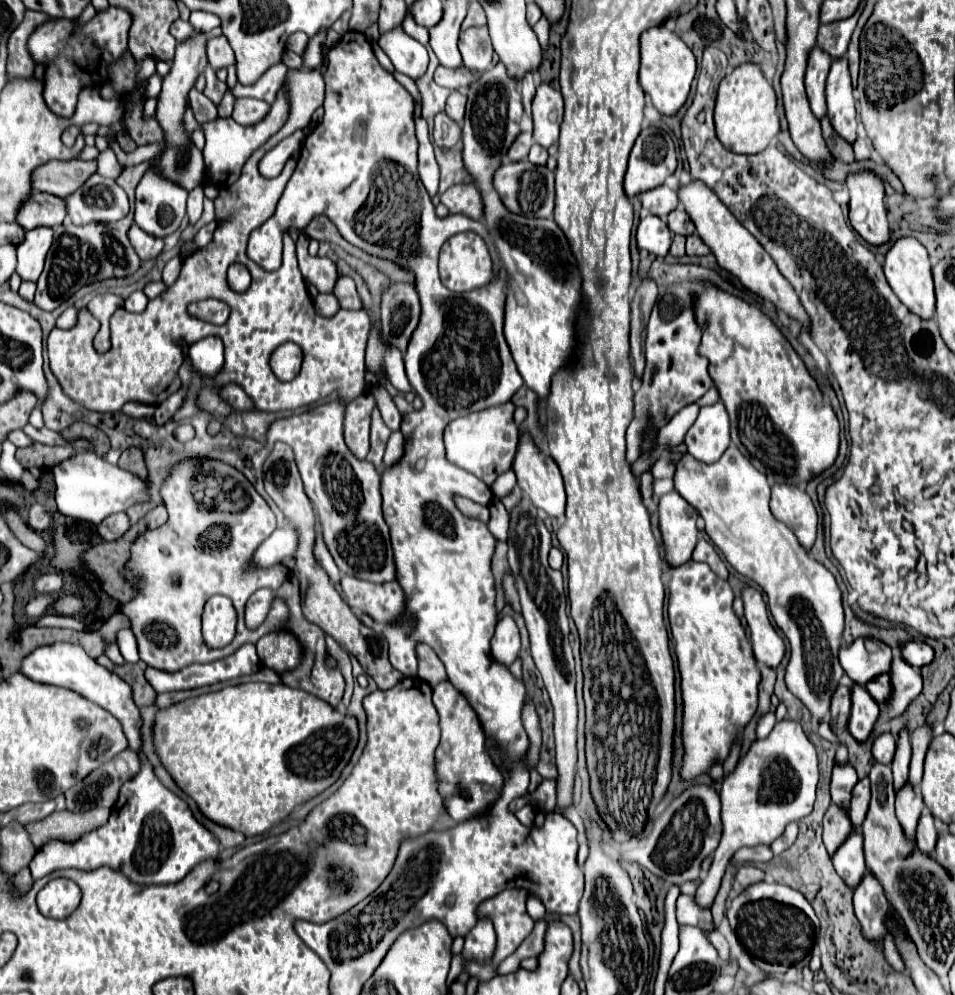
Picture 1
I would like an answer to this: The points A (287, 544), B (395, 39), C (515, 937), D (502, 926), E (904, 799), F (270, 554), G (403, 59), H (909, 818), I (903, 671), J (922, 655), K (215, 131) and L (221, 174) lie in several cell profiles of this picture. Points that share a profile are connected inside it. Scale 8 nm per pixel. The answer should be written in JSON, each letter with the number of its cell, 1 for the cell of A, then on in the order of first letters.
{"A":1,"B":2,"C":3,"D":3,"E":4,"F":1,"G":2,"H":4,"I":5,"J":6,"K":7,"L":7}

